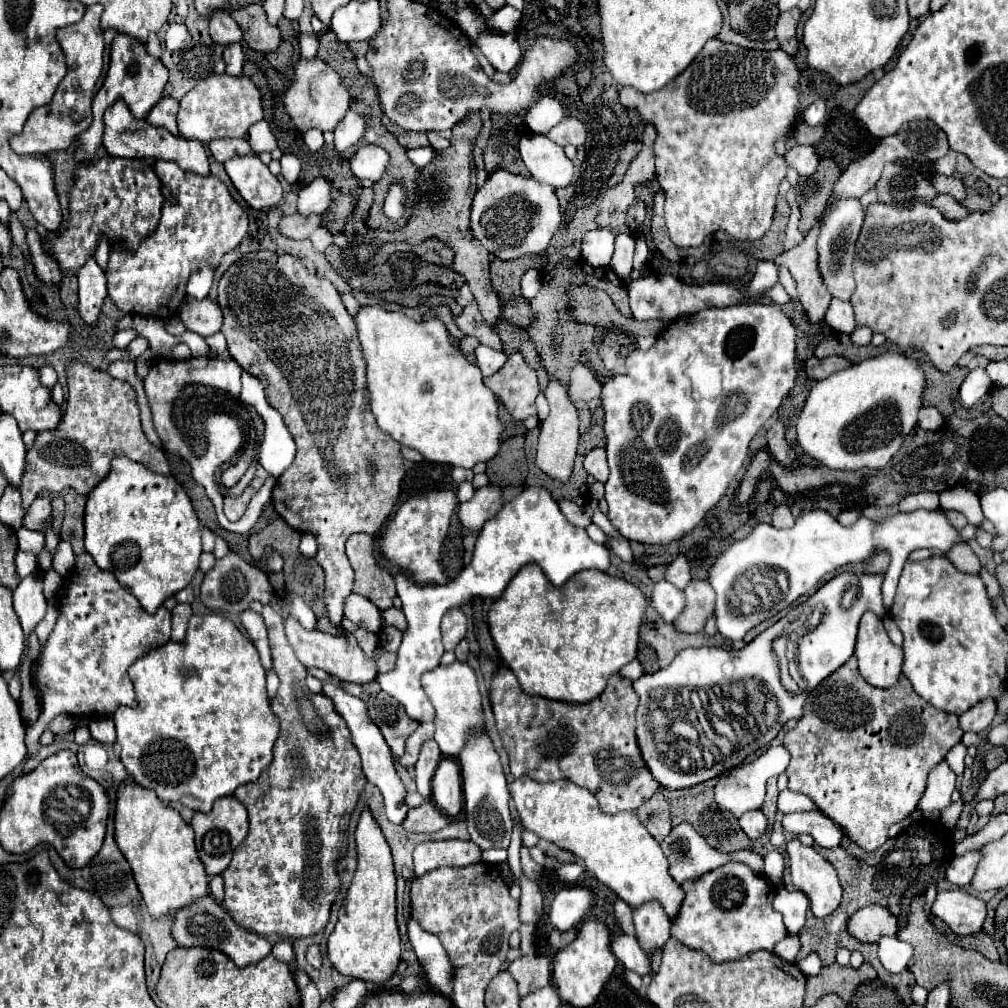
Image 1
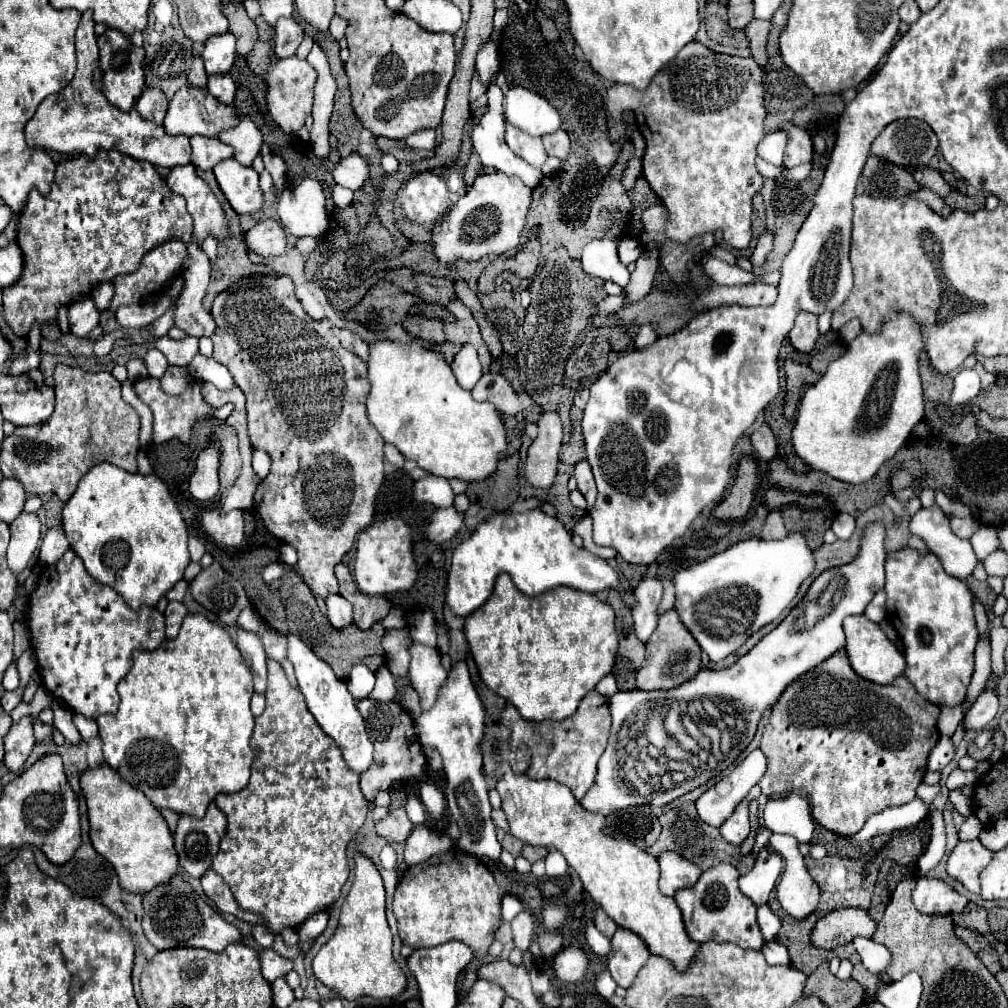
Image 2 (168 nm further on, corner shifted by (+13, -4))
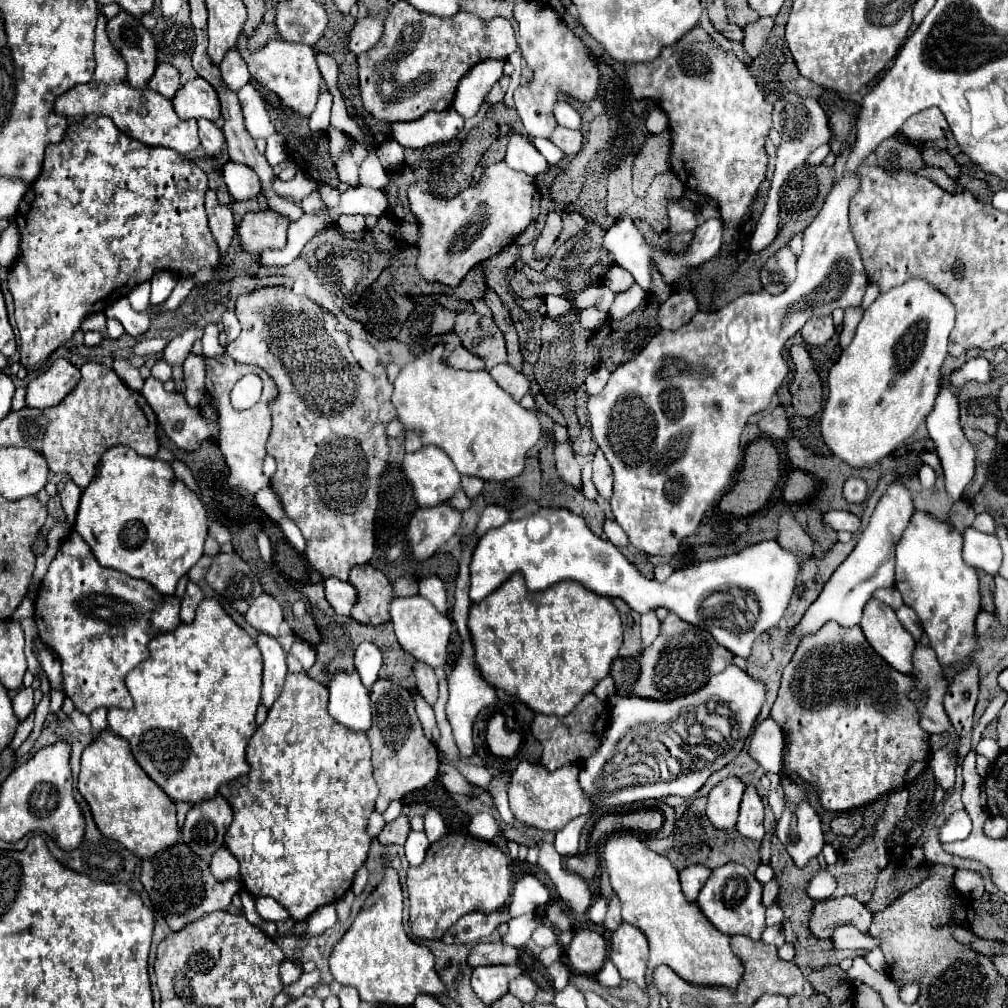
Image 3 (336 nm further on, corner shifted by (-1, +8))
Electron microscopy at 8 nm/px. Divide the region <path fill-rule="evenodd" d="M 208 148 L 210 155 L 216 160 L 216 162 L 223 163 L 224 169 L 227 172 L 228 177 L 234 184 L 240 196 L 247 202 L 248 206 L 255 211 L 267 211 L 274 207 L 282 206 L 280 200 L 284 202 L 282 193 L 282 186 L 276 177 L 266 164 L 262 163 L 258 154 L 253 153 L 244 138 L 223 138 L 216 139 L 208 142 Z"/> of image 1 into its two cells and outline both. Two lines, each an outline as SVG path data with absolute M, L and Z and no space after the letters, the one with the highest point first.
M244 138L216 139L208 142L207 146L210 151L209 154L216 160L216 162L221 163L230 160L230 158L253 153L250 144L248 144L247 140Z
M245 154L223 162L228 177L240 196L255 211L282 206L282 186L258 154Z

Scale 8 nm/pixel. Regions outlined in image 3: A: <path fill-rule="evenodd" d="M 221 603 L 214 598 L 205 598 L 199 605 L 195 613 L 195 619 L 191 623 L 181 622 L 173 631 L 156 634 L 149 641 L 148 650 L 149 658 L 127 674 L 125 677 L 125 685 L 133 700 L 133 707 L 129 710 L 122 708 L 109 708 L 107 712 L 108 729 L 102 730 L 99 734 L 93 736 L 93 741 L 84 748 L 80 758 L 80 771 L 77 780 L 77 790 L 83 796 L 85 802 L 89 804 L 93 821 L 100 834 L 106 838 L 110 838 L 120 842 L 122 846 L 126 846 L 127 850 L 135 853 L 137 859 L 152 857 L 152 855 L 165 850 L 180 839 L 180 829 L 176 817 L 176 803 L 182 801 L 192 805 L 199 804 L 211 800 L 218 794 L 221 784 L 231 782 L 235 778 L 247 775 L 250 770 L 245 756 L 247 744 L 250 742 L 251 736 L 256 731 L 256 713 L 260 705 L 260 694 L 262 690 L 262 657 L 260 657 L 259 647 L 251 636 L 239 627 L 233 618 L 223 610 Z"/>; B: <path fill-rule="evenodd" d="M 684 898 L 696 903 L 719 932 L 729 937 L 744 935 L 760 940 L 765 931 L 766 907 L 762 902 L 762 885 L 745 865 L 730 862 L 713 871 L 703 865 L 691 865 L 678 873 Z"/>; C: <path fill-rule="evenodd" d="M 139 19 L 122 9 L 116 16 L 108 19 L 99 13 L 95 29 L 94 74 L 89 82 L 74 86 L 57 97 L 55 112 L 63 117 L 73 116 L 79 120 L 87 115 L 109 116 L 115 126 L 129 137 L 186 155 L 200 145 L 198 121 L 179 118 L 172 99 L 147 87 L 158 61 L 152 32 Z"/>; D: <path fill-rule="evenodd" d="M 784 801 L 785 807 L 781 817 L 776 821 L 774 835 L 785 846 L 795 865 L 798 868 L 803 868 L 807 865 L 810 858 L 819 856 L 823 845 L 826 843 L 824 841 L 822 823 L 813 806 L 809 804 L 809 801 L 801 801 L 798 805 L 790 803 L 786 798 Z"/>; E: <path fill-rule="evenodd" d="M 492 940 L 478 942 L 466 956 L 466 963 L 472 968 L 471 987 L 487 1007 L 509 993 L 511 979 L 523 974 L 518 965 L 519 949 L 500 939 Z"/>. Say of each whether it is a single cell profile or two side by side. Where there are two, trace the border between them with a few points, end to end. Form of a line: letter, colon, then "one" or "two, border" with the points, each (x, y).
A: two, border (108, 729), (128, 743), (130, 752), (138, 765), (175, 803)
B: two, border (711, 871), (698, 893), (696, 903)
C: two, border (107, 19), (105, 23), (106, 35), (125, 62), (126, 79), (137, 88), (146, 87)
D: one
E: two, border (517, 964), (495, 963), (472, 968)

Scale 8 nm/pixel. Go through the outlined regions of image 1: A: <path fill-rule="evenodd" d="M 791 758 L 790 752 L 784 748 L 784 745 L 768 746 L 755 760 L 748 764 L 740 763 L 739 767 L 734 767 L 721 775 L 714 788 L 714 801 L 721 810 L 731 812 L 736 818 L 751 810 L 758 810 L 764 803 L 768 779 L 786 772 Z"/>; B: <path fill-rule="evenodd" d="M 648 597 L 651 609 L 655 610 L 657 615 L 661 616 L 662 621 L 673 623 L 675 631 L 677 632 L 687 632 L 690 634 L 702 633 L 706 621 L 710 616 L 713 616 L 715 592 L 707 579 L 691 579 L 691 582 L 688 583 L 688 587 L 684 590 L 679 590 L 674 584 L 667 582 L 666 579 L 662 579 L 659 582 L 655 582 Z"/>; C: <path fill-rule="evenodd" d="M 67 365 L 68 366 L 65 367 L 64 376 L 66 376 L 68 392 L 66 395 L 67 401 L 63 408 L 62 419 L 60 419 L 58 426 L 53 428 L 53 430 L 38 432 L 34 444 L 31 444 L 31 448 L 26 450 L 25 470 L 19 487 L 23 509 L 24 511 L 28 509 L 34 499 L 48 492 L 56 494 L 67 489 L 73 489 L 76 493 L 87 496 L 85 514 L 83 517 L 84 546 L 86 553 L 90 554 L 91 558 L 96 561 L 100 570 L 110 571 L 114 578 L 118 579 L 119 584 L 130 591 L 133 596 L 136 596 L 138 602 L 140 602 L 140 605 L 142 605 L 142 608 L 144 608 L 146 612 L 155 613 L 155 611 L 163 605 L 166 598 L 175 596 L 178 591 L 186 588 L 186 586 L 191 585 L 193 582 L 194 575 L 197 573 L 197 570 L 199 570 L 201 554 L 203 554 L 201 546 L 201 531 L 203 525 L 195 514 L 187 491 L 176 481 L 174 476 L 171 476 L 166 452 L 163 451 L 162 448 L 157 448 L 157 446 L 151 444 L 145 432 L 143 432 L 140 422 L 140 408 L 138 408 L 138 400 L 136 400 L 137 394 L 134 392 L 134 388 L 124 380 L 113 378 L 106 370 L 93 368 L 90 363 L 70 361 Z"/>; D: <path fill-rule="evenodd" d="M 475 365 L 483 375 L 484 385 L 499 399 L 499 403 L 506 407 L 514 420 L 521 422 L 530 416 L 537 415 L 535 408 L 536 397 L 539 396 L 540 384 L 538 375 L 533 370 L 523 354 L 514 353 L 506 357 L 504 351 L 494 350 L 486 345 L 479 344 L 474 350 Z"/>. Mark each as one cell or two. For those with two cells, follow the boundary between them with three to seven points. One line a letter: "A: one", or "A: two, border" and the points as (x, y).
A: one
B: two, border (683, 590), (685, 598), (683, 609), (673, 622)
C: two, border (169, 474), (156, 473), (142, 463), (120, 455), (110, 462), (107, 474), (87, 495)
D: two, border (507, 357), (499, 368), (488, 376), (483, 377)

